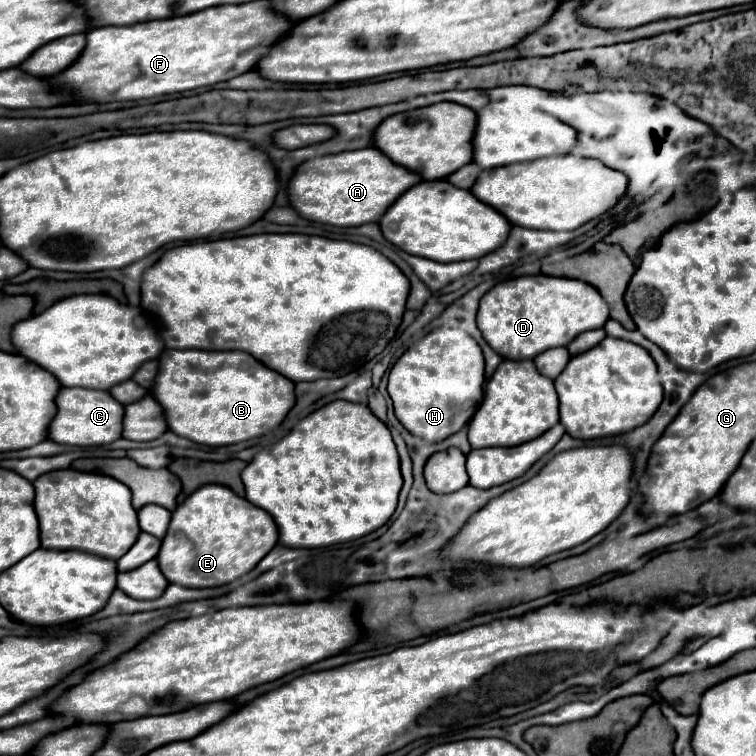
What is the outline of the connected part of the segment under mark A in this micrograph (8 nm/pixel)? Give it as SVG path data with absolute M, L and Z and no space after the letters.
M365 148L299 164L289 178L287 198L295 212L305 220L331 226L361 226L379 222L385 210L417 182L421 182L421 178L415 172L393 164L377 148Z

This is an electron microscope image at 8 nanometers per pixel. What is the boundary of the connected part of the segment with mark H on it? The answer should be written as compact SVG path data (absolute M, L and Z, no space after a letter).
M435 328L415 340L389 372L387 392L401 424L425 440L445 440L459 432L475 414L483 400L481 384L485 380L483 354L479 344L463 330Z

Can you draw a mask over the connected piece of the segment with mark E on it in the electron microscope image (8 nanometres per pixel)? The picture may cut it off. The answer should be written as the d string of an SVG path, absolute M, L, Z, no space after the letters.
M205 484L173 512L157 560L171 584L211 588L229 584L253 570L275 544L277 528L269 512L237 496L227 486Z

